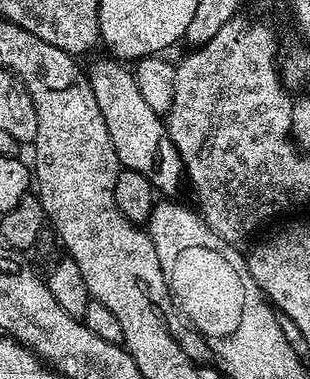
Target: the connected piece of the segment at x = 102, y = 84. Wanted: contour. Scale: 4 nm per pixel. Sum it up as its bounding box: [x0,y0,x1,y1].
[88,57,184,196]

